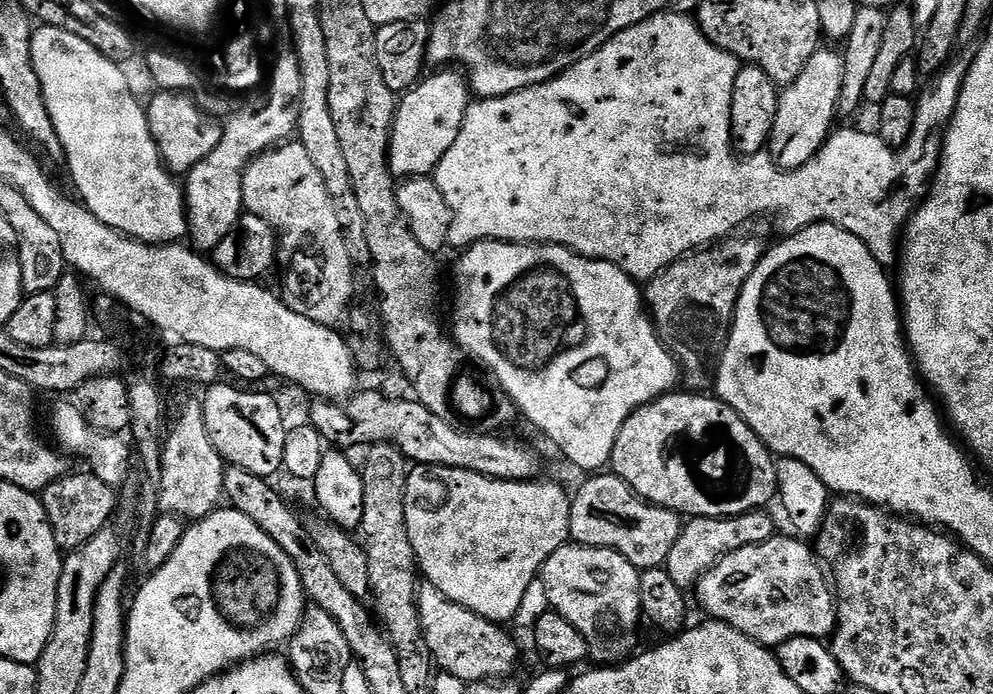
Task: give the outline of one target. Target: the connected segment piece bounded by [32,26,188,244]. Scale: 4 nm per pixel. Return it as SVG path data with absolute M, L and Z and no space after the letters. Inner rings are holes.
M40 26L32 33L32 61L34 70L38 74L38 82L42 82L42 94L46 98L46 110L50 110L50 118L54 118L54 126L58 130L58 138L62 138L64 147L64 158L66 169L72 175L72 180L76 183L76 188L80 191L79 199L85 208L88 208L106 226L116 229L117 232L123 232L124 235L132 237L133 240L142 240L145 244L171 244L180 242L188 236L188 218L186 215L186 201L181 185L175 184L173 173L164 167L164 161L160 159L160 151L154 142L148 125L148 113L143 103L136 101L136 96L132 93L132 88L128 85L128 80L124 77L125 69L116 64L110 58L106 58L90 42L78 38L78 34L70 34L61 28L49 28Z

